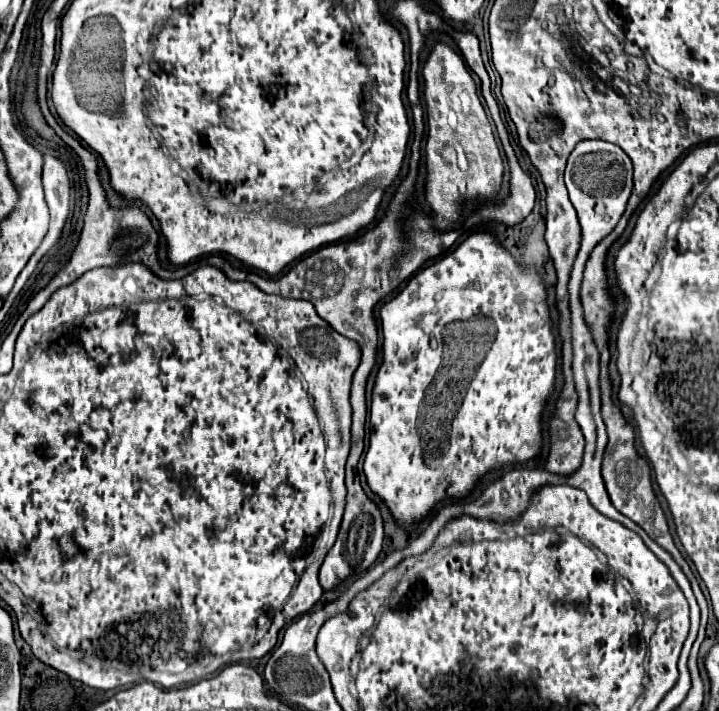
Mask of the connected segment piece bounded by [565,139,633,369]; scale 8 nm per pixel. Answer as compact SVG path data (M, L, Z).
M601 139L581 141L573 149L573 153L569 155L569 163L567 163L567 169L565 169L565 185L567 185L567 191L569 191L569 199L571 199L573 207L577 209L579 223L581 223L581 229L583 229L581 249L577 253L573 273L571 273L571 281L569 281L569 295L571 295L571 317L573 317L575 365L579 365L579 369L585 369L587 357L599 355L599 351L595 347L591 331L587 329L587 321L585 321L583 307L581 307L581 295L579 293L581 293L583 269L585 269L585 263L587 263L591 251L595 249L595 245L601 239L605 239L617 227L621 215L625 213L627 201L631 197L631 191L633 191L631 159L627 157L627 153L621 147L617 147L613 143L607 143L607 141L601 141Z

